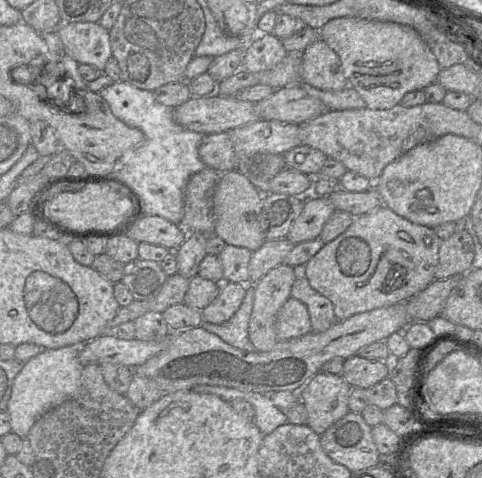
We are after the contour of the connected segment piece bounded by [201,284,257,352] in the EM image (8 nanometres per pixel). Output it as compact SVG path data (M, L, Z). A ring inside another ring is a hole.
M246 284L247 291L238 311L227 322L217 325L204 322L201 326L216 334L227 344L247 351L257 351L249 338L248 327L254 302L254 284Z

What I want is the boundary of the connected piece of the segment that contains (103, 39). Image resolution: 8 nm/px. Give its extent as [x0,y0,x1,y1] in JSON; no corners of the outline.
[56,22,112,71]

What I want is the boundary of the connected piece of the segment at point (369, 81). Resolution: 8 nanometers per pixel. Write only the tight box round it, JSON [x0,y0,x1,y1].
[319,17,441,109]

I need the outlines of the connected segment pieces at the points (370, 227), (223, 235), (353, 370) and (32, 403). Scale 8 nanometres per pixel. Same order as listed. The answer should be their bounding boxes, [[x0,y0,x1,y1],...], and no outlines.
[[305,205,442,321],[213,170,266,252],[342,355,390,389],[6,346,84,439]]

